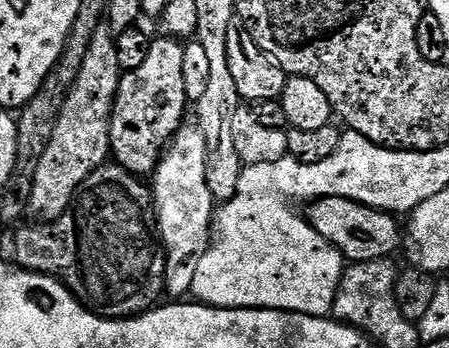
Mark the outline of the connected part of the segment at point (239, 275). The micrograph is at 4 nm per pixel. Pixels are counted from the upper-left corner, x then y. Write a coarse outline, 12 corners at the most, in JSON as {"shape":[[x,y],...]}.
{"shape":[[240,182],[207,259],[220,307],[330,316],[345,270],[302,214]]}

